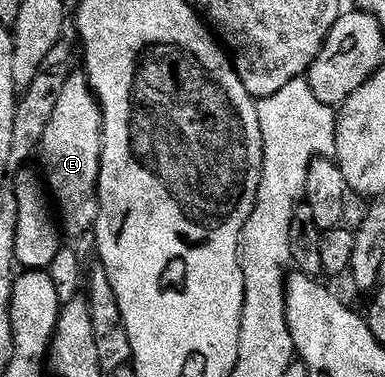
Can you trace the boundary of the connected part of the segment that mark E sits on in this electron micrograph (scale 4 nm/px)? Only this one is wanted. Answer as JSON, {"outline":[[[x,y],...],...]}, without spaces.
{"outline":[[[73,72],[58,96],[58,108],[46,124],[46,132],[40,141],[38,162],[44,165],[42,177],[50,191],[51,201],[58,212],[58,222],[63,233],[75,240],[93,233],[98,220],[98,176],[102,156],[102,136],[104,117],[100,102],[90,88],[88,76],[83,72]]]}

